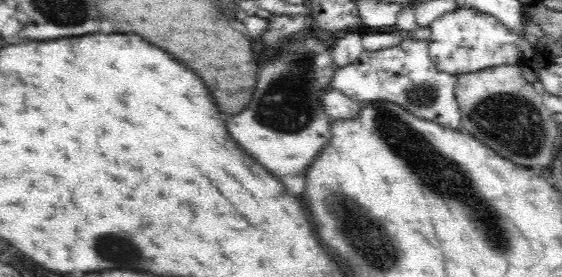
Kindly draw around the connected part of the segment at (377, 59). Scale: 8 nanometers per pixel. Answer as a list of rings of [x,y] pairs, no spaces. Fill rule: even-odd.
[[[407,37],[399,46],[372,52],[365,51],[353,64],[342,66],[342,68],[338,67],[332,73],[330,84],[358,104],[366,104],[366,102],[374,102],[374,100],[388,100],[400,104],[404,109],[420,118],[436,121],[450,128],[460,128],[461,110],[455,96],[458,75],[438,72],[431,60],[427,40],[415,40]]]

